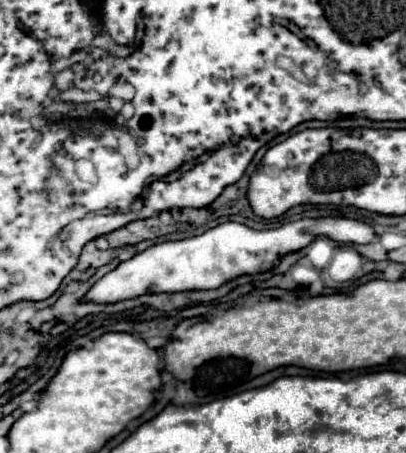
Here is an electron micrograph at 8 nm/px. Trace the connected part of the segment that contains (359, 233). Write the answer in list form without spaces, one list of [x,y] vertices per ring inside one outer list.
[[[323,217],[323,219],[301,219],[293,223],[285,223],[277,229],[255,231],[247,225],[227,221],[221,223],[203,235],[183,239],[183,241],[167,241],[137,253],[133,259],[121,263],[115,271],[107,273],[101,281],[97,281],[83,301],[87,303],[117,303],[125,299],[135,299],[145,293],[175,293],[175,291],[195,291],[195,289],[219,289],[223,283],[237,279],[241,275],[255,275],[271,271],[279,265],[279,261],[293,251],[301,251],[315,237],[329,237],[339,243],[371,243],[377,239],[375,231],[353,219],[345,217]]]

